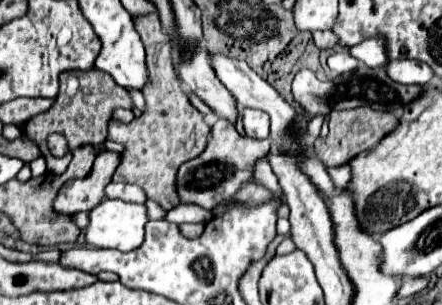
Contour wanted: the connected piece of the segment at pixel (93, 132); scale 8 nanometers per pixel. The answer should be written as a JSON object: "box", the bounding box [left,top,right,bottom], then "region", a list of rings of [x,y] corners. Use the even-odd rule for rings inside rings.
{"box":[25,69,133,173],"region":[[[89,69],[89,71],[71,71],[71,73],[63,73],[61,75],[61,91],[53,103],[53,107],[41,115],[35,115],[33,119],[29,119],[25,123],[25,135],[31,137],[43,151],[45,159],[47,159],[47,171],[51,173],[63,173],[67,169],[67,165],[71,163],[71,157],[73,155],[65,155],[61,159],[53,157],[49,147],[47,147],[47,137],[51,133],[57,133],[61,131],[67,141],[69,141],[69,151],[73,153],[77,147],[83,147],[83,145],[101,145],[105,143],[107,139],[107,125],[111,121],[111,115],[117,107],[123,107],[123,109],[133,109],[133,99],[131,95],[119,87],[111,75],[99,71],[99,69]],[[73,77],[73,81],[77,81],[77,91],[73,91],[69,87],[69,79]]]}

